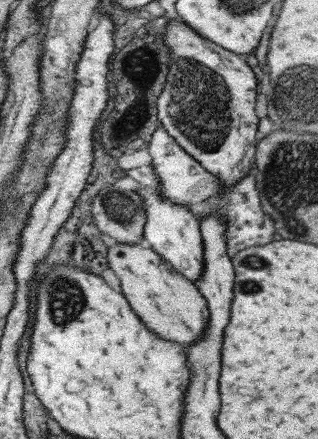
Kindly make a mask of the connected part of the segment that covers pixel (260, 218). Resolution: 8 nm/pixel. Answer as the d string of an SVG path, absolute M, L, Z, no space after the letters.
M160 126L154 131L147 150L152 156L152 165L156 175L158 175L161 181L161 194L163 198L189 207L198 221L202 216L209 216L210 214L218 214L223 217L223 220L227 223L227 252L231 259L233 255L236 255L244 248L264 245L272 241L272 235L274 235L275 231L274 222L267 213L262 211L259 189L256 187L255 173L257 169L254 164L249 174L238 183L233 183L230 186L223 185L215 175L206 171L201 166L201 163L198 163L191 155L188 155L188 152L184 151L176 143L176 140L165 131L164 126Z

